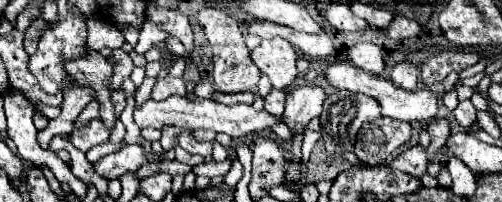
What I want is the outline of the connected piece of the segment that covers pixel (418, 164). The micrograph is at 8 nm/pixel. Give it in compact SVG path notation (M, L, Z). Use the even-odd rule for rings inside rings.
M420 144L406 150L404 154L400 154L398 158L394 158L390 162L390 168L394 170L402 170L402 172L408 172L412 176L416 176L418 180L426 174L426 168L428 168L428 160L426 160L426 148L422 148Z

